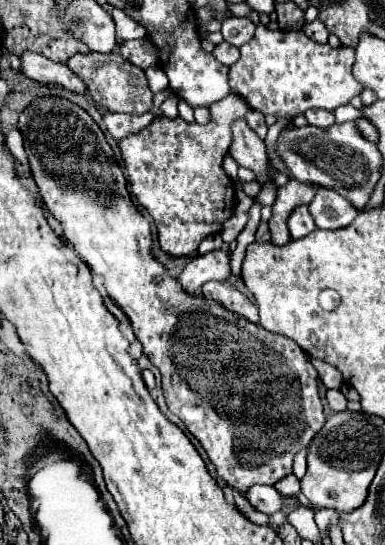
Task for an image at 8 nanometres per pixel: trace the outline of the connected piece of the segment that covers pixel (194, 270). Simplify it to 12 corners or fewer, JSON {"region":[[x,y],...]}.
{"region":[[211,251],[193,257],[177,277],[185,293],[207,281],[225,281],[229,255]]}

